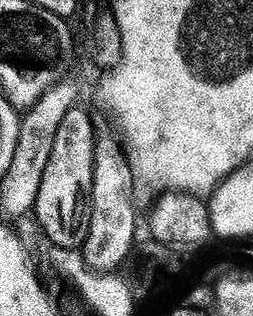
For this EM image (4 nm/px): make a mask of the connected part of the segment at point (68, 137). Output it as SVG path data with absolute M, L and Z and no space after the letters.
M74 108L67 112L59 132L56 133L55 146L46 171L43 172L42 186L39 188L35 207L37 222L53 246L81 250L85 245L87 232L91 228L93 161L98 139L99 133L93 127L93 118L87 111Z

